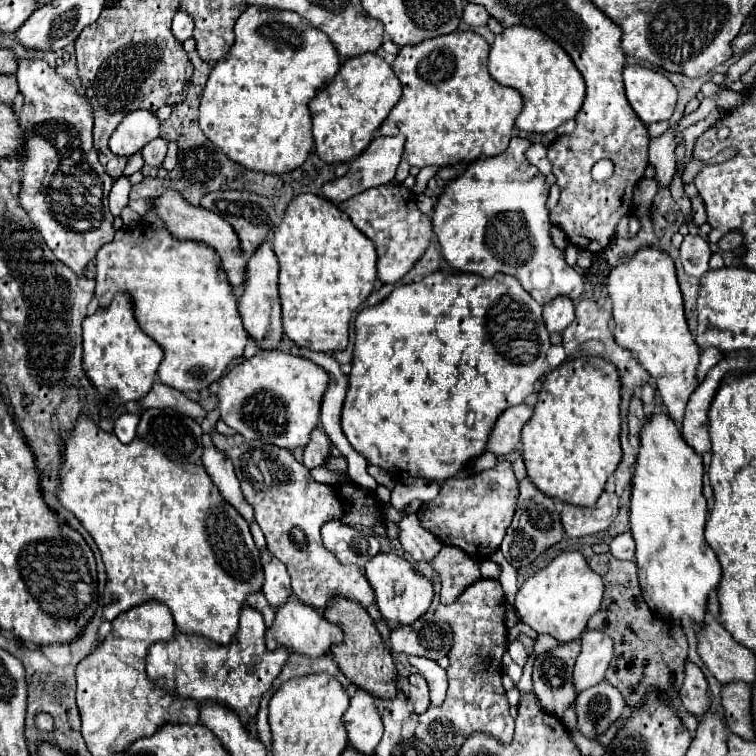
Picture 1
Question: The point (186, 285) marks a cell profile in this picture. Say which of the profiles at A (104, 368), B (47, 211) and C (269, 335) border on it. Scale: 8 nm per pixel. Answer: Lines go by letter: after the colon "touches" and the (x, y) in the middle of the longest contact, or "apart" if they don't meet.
A: touches (139, 326)
B: touches (103, 246)
C: touches (241, 317)

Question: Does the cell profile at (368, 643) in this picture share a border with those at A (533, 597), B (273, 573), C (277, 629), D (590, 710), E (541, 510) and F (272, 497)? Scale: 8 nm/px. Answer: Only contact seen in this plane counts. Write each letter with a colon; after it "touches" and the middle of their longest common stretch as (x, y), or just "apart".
A: apart
B: apart
C: touches (334, 624)
D: apart
E: apart
F: touches (345, 597)

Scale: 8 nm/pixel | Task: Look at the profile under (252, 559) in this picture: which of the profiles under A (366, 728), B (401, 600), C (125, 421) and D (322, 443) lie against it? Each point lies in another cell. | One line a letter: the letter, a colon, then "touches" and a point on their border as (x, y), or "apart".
A: apart
B: apart
C: touches (121, 440)
D: apart

